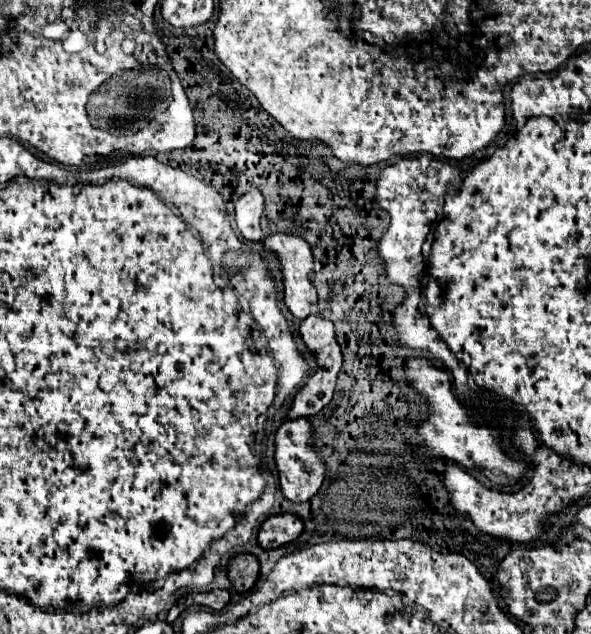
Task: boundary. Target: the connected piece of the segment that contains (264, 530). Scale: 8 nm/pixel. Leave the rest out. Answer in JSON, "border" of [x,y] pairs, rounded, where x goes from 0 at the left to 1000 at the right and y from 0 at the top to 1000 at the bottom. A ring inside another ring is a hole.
{"border":[[[469,811],[452,817],[435,842],[435,858],[445,868],[472,864],[486,855],[496,855],[513,836],[513,823],[496,811]]]}

